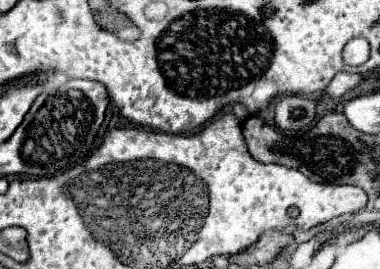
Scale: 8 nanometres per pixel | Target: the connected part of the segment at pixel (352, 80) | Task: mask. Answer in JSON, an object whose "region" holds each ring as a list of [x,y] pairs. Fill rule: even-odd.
{"region":[[[339,71],[333,81],[327,85],[327,95],[329,97],[341,97],[345,91],[357,87],[361,83],[361,75],[351,75],[345,71]]]}

